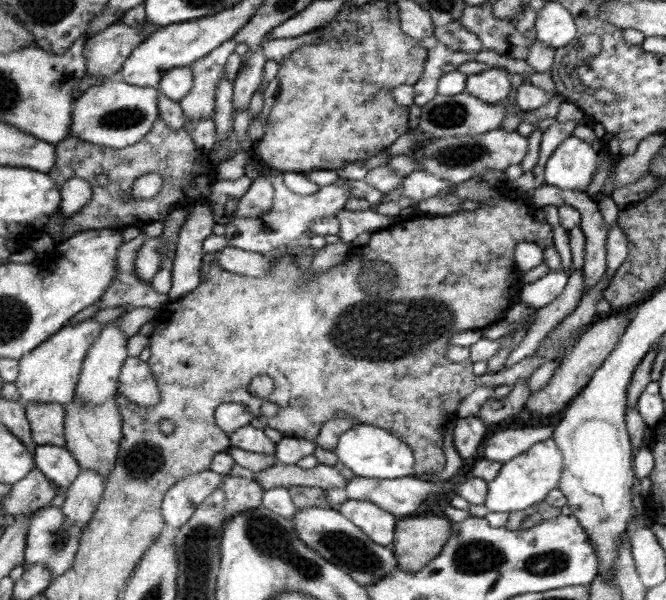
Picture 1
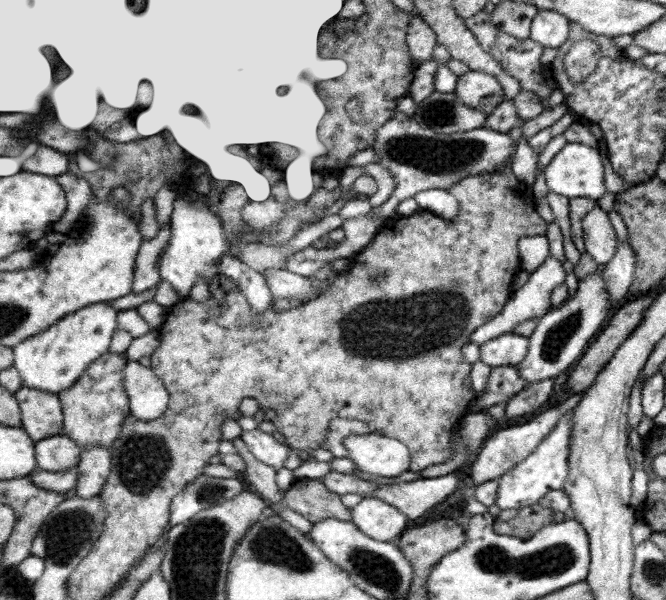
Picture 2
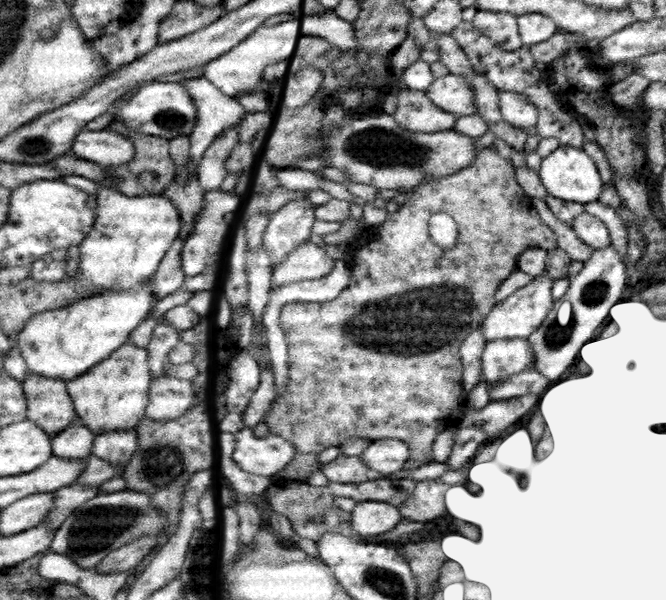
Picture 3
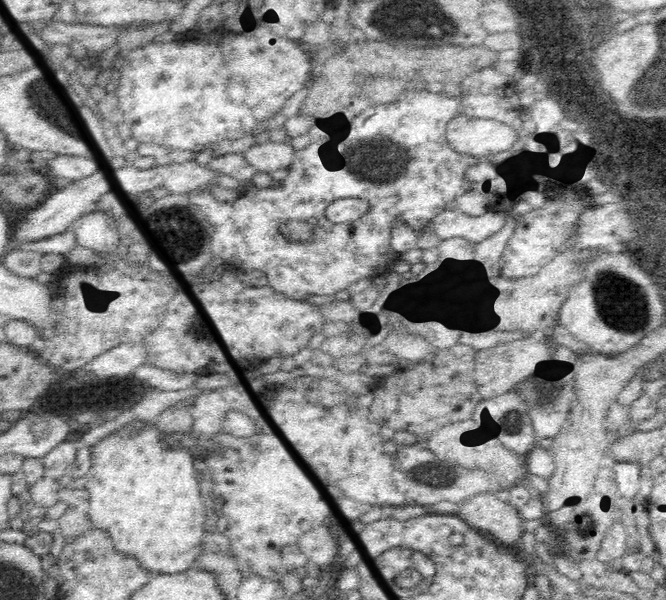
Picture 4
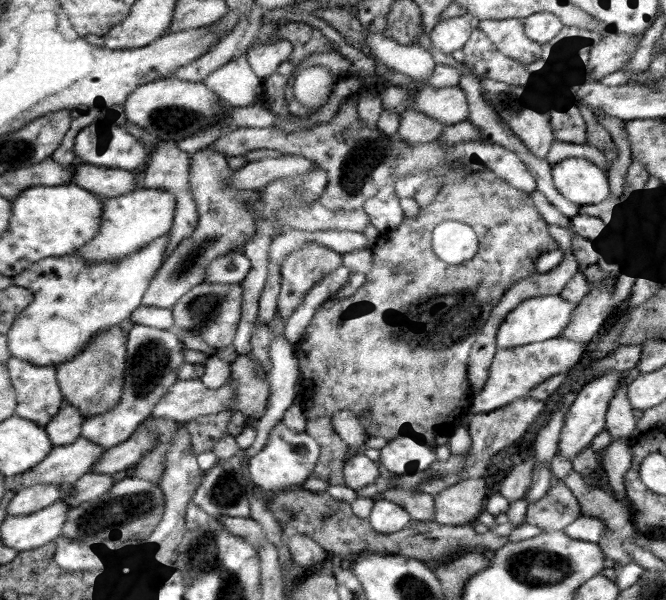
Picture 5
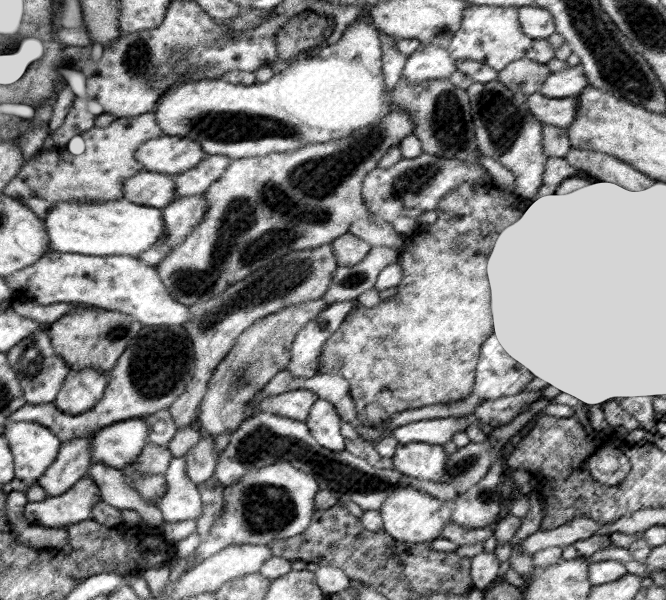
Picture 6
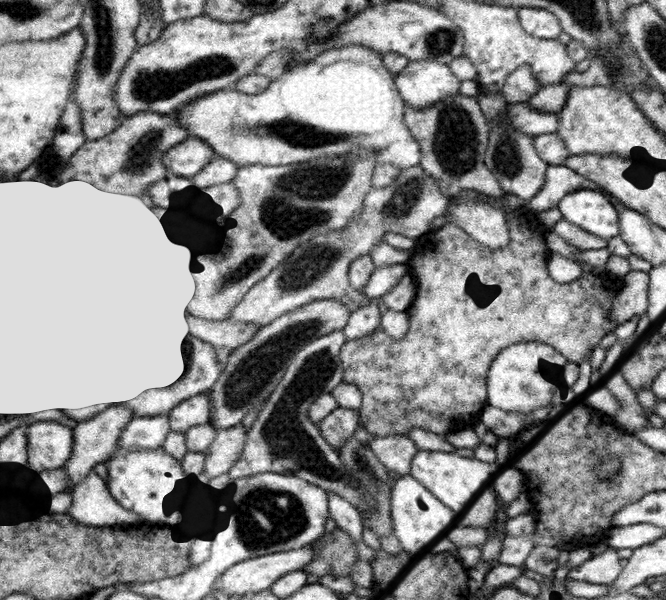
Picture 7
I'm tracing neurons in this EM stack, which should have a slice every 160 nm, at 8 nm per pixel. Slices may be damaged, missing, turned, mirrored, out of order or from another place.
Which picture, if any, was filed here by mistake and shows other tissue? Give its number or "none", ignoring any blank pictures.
4

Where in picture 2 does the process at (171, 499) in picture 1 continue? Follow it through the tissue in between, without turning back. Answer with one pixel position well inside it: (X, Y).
(204, 492)

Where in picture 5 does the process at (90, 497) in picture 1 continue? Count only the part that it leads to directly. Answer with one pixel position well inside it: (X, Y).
(153, 357)

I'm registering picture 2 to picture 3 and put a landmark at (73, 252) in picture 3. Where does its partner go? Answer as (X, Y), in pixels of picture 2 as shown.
(60, 250)

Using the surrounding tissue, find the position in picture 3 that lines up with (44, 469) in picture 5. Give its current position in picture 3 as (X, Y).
(56, 471)

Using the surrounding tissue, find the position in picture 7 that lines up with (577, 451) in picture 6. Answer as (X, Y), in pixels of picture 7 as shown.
(567, 442)

